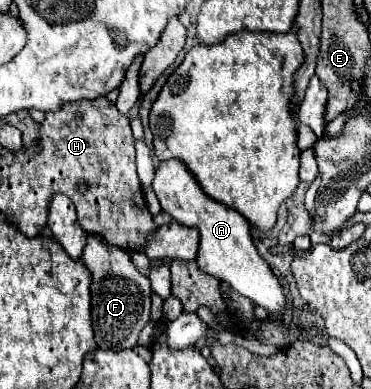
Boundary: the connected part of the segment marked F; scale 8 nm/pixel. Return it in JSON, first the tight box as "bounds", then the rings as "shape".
{"bounds":[83,233,151,349],"shape":[[[87,233],[83,263],[91,271],[91,315],[99,349],[133,349],[141,329],[149,323],[151,283],[131,261],[129,253],[103,241],[99,233]]]}

